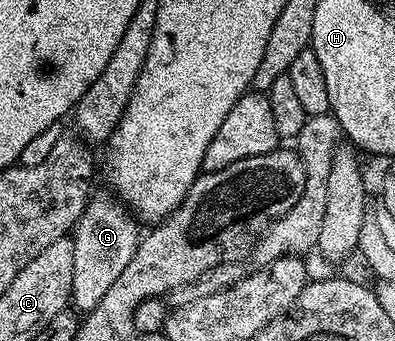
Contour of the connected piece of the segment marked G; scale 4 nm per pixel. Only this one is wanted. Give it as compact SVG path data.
M112 195L107 196L93 196L89 200L88 206L84 208L84 213L71 234L74 243L74 275L70 301L81 311L95 307L98 299L102 299L102 295L110 291L114 279L122 275L126 263L134 259L134 251L140 245L142 229L135 216L123 201Z

